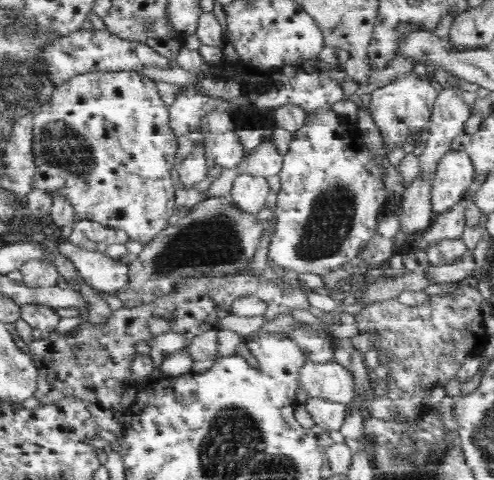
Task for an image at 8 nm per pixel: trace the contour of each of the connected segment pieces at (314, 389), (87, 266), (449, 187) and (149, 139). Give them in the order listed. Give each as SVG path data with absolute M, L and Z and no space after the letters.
M308 361L300 372L300 386L309 397L350 404L358 397L356 381L350 371L336 361L318 364Z
M64 239L59 240L56 251L69 258L83 281L98 292L112 295L128 284L129 262L124 259L118 261L107 253L92 252Z
M450 150L440 159L431 184L434 213L443 213L458 204L475 180L471 157L464 151Z
M118 70L118 72L86 72L72 76L64 84L60 84L53 90L48 104L42 105L41 112L34 115L33 134L34 134L34 180L32 180L32 190L46 190L52 198L56 195L64 195L68 202L74 207L76 218L91 220L107 227L114 227L124 231L128 238L141 242L142 246L154 240L162 230L164 230L175 212L175 190L174 182L170 177L170 171L176 168L176 150L178 141L173 128L169 122L169 108L160 97L156 87L157 81L150 80L148 76L134 70Z

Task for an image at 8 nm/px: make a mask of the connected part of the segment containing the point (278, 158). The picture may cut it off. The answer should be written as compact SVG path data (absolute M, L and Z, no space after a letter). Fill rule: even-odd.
M266 134L263 141L238 166L223 169L223 171L236 175L254 175L266 179L270 176L279 176L282 167L283 156Z

